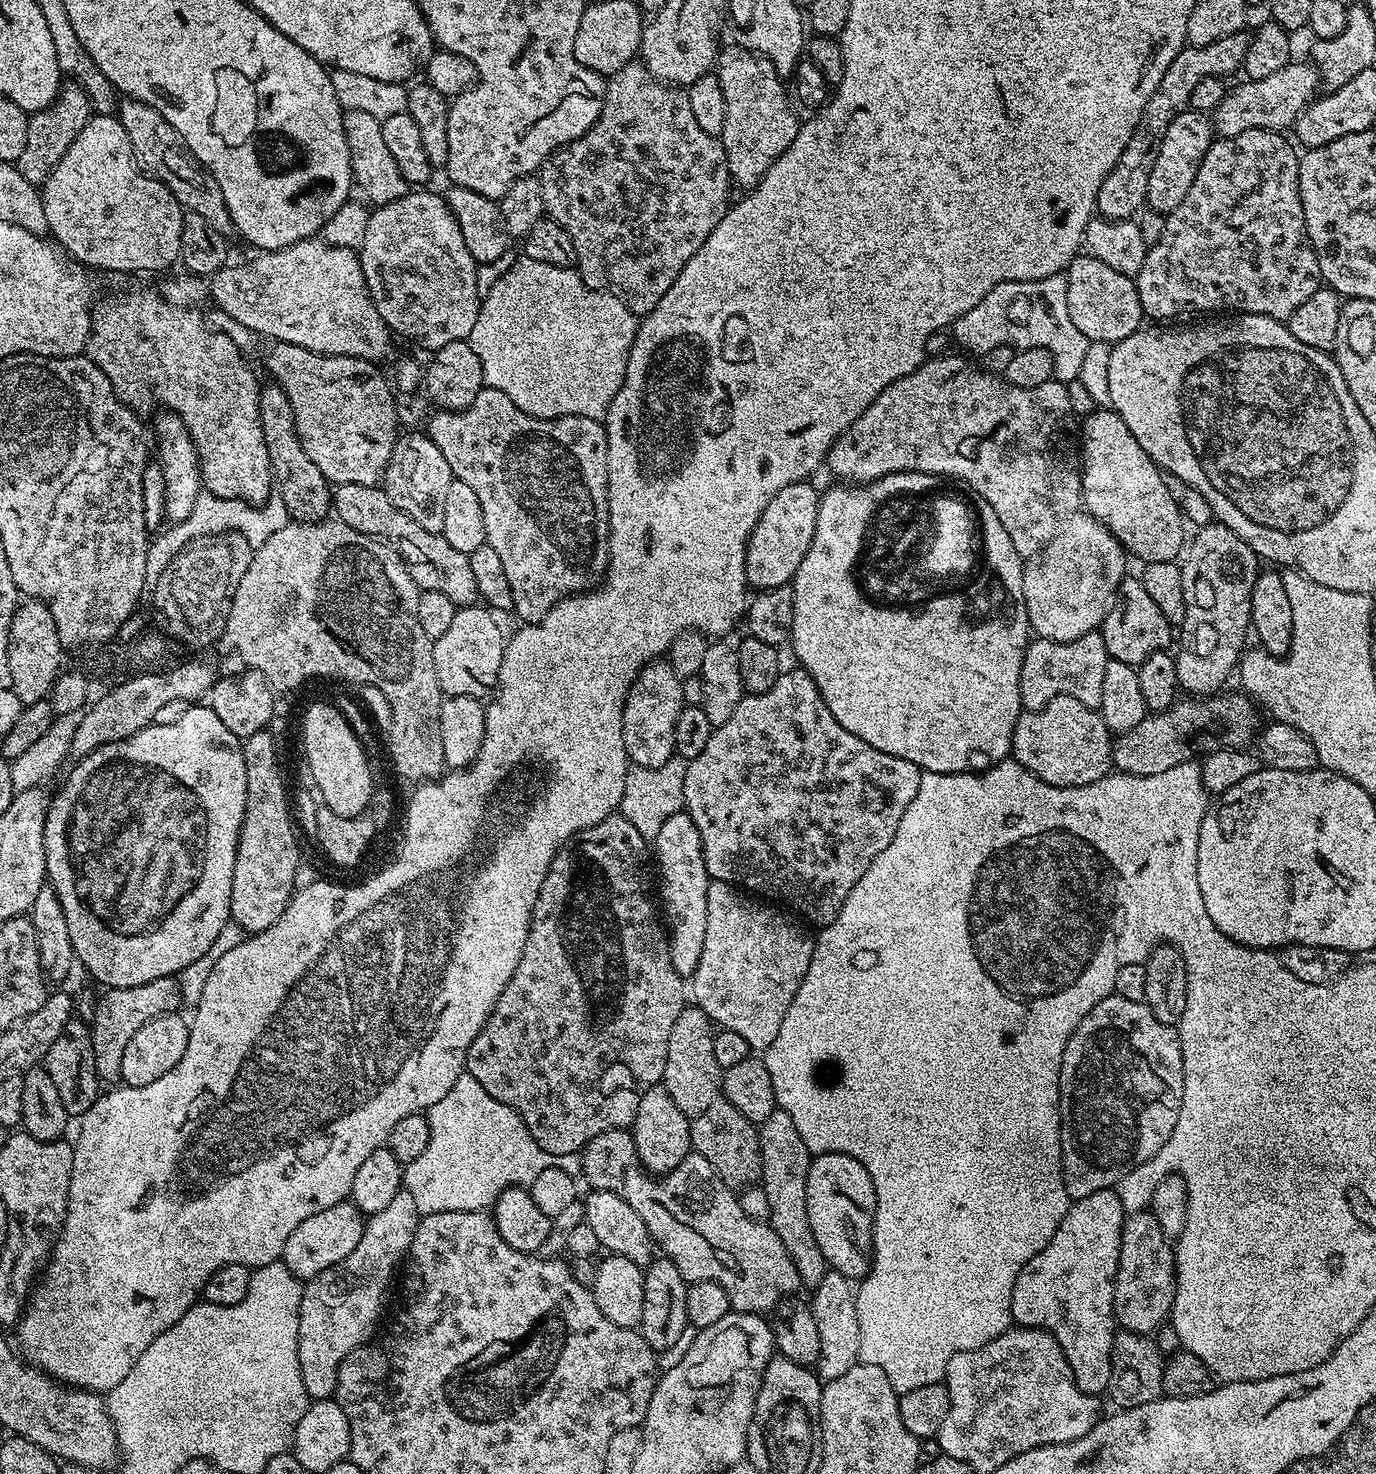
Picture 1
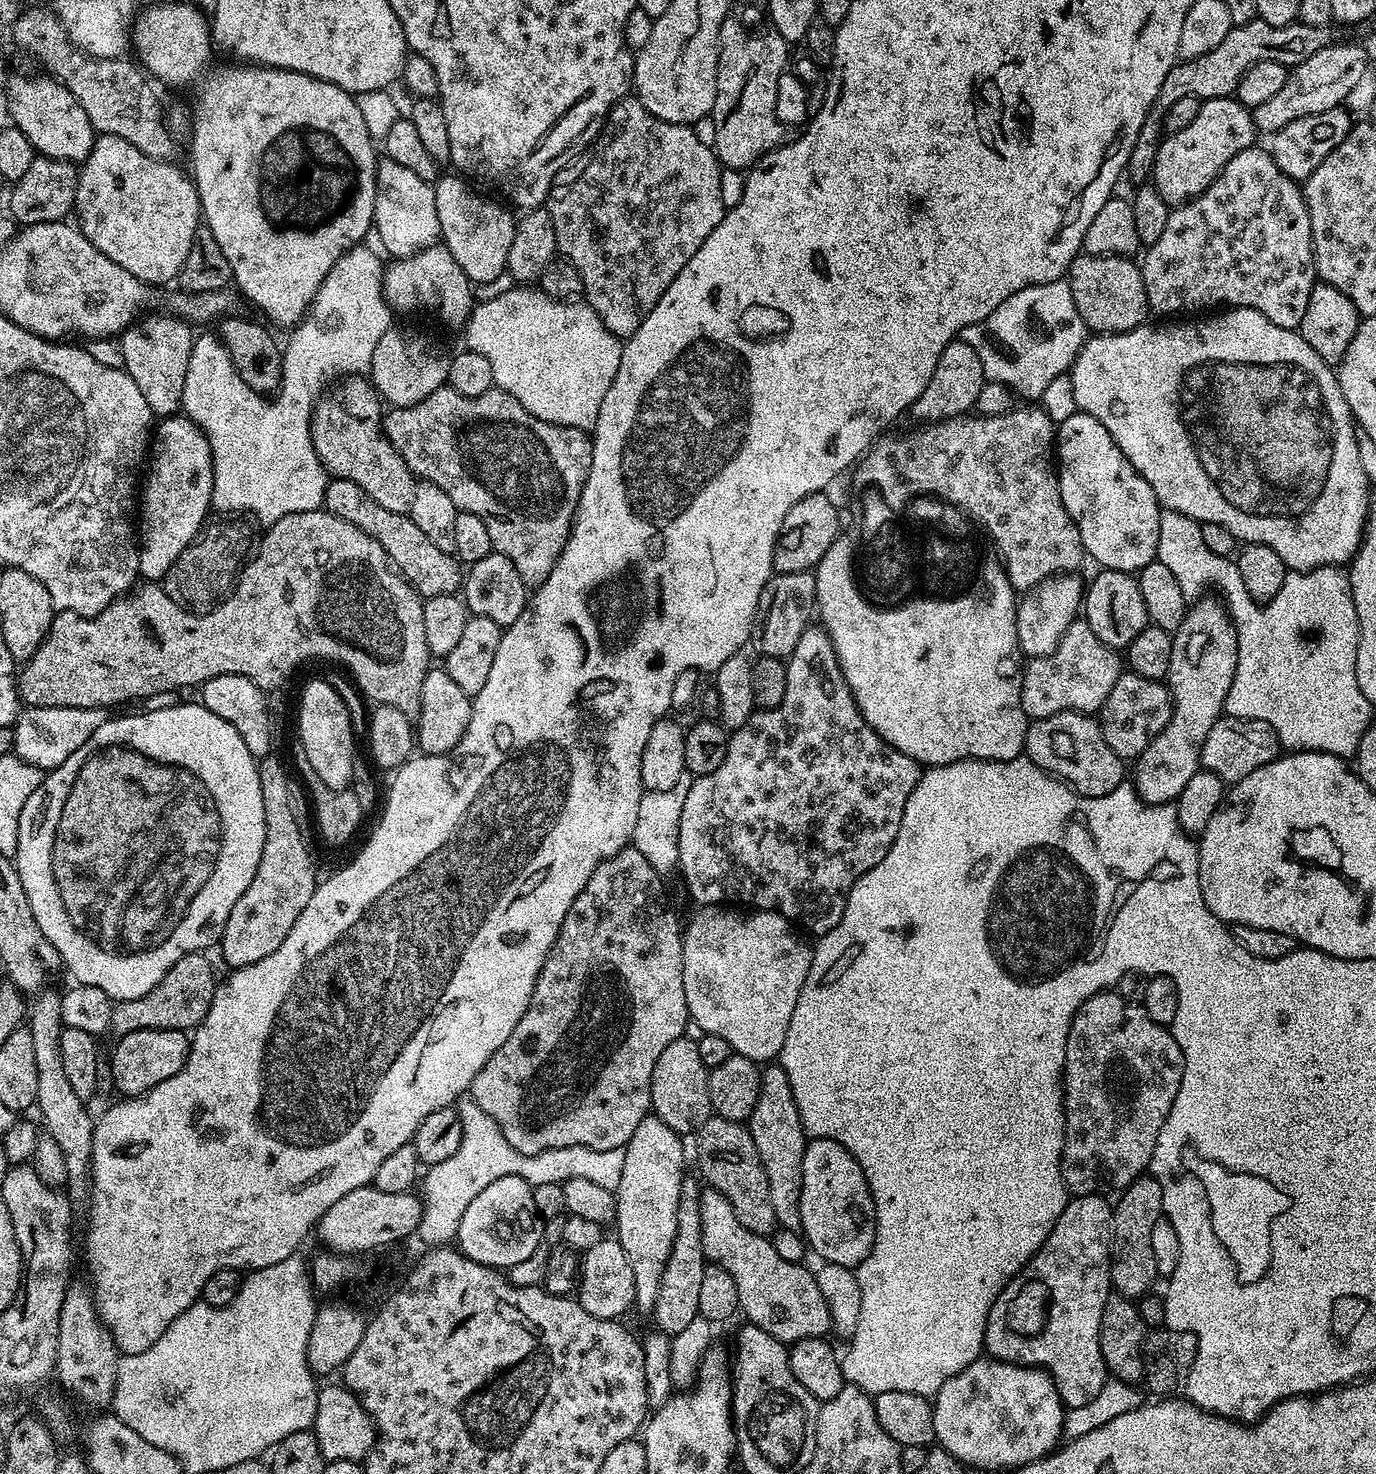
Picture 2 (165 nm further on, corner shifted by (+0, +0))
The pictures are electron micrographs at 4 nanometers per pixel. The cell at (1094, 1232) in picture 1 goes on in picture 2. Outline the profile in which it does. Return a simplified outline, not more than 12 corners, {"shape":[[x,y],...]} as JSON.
{"shape":[[1072,1196],[1002,1289],[987,1355],[1043,1368],[1065,1409],[1099,1349],[1113,1205]]}

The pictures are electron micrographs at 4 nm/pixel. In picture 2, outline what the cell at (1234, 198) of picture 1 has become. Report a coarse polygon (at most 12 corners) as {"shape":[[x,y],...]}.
{"shape":[[1260,146],[1173,207],[1153,313],[1296,330],[1318,283],[1301,185]]}

